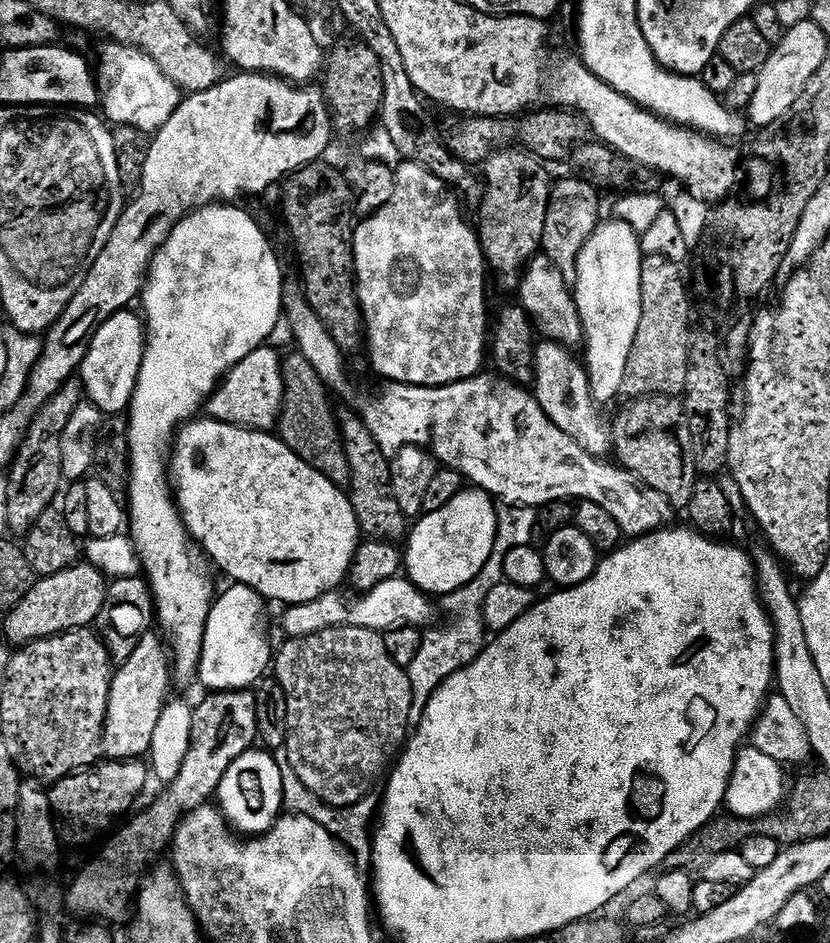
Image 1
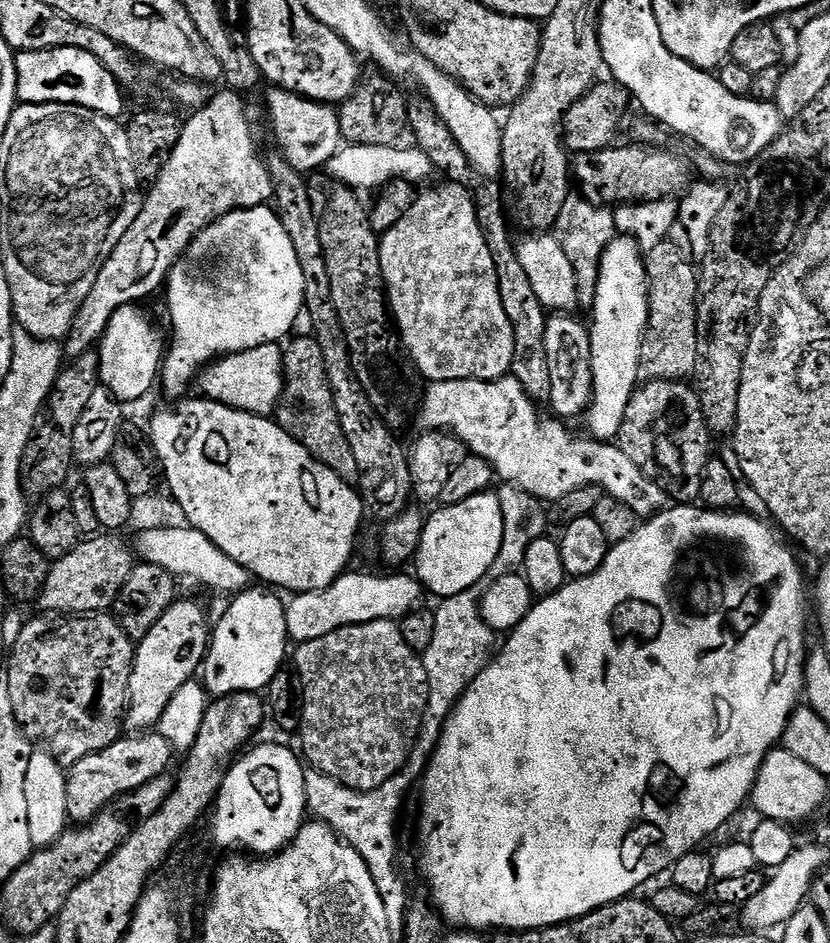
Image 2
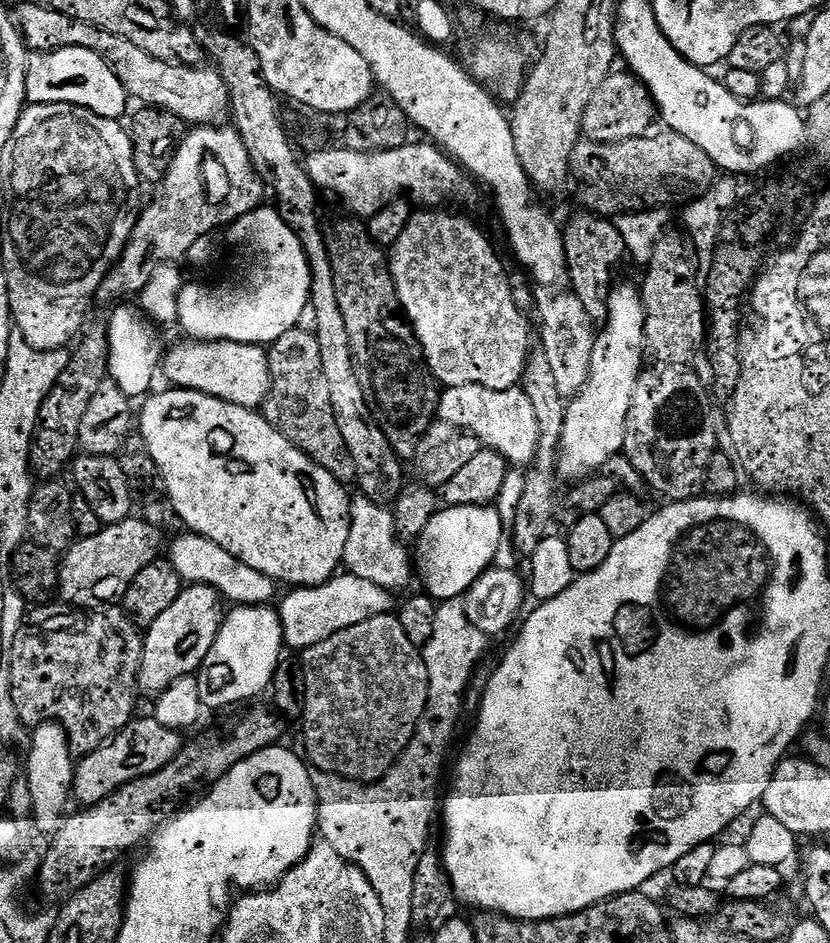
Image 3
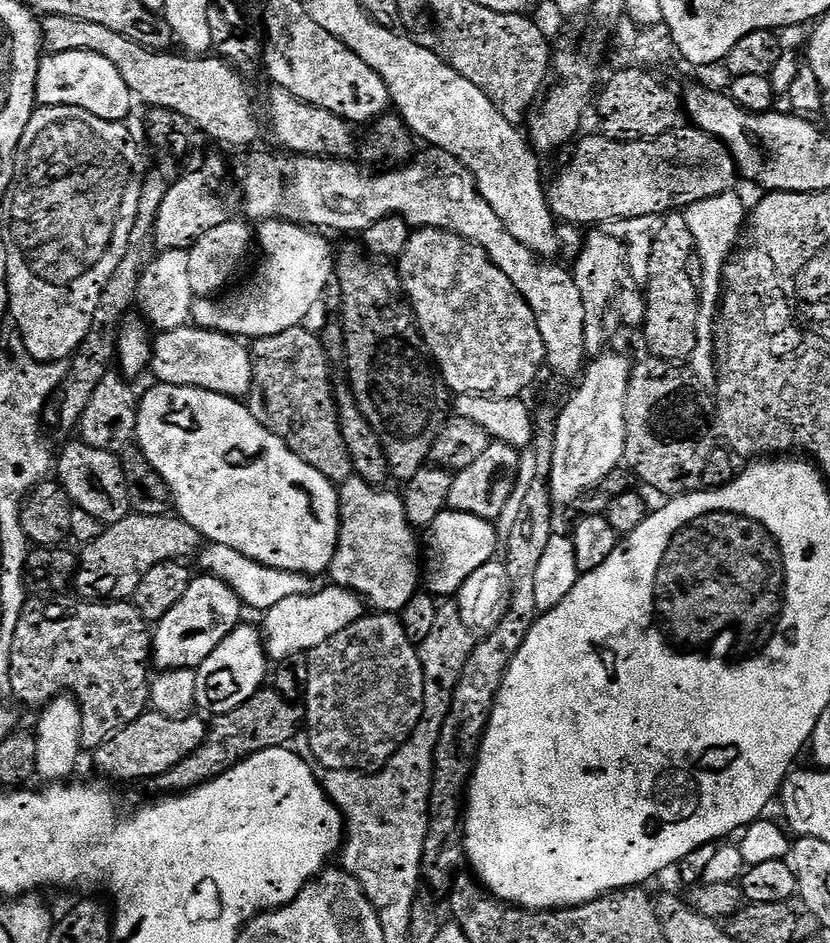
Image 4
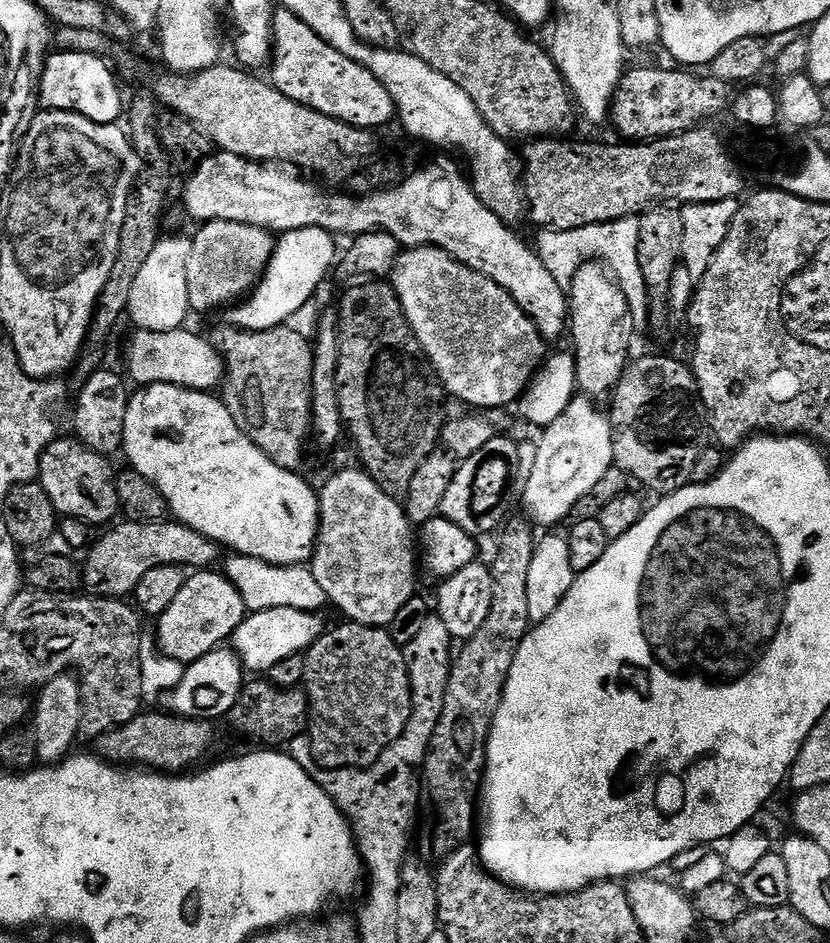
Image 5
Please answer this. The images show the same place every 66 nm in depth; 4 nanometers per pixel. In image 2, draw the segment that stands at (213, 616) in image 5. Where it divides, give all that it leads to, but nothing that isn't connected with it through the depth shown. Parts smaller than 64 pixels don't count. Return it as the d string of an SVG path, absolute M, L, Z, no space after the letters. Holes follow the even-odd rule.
M177 599L166 614L150 626L146 638L135 645L132 672L128 676L126 720L136 730L152 730L160 723L164 711L178 690L201 671L210 643L210 620L192 600Z

